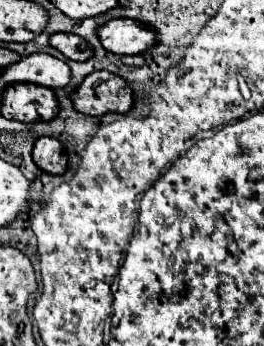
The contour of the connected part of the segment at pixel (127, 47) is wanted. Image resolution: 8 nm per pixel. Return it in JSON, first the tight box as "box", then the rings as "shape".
{"box":[98,19,158,55],"shape":[[[112,19],[98,31],[104,49],[118,55],[140,55],[158,45],[154,27],[134,19]]]}

